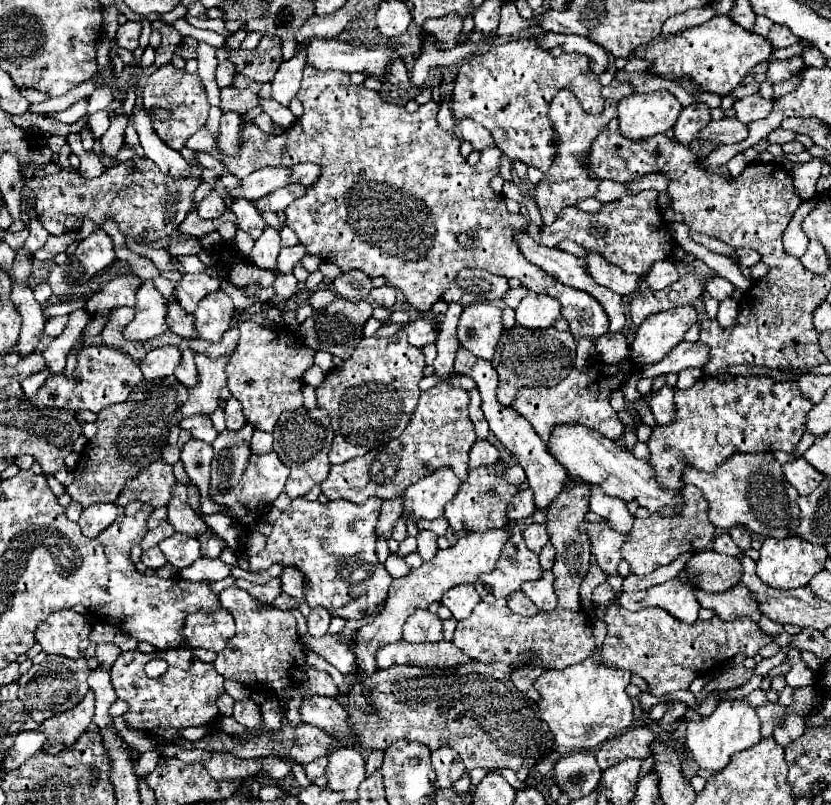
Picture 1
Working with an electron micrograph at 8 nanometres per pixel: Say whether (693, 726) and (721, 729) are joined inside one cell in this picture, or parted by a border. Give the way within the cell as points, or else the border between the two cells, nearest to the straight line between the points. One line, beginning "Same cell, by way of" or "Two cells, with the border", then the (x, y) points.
Same cell, by way of (707, 727)

